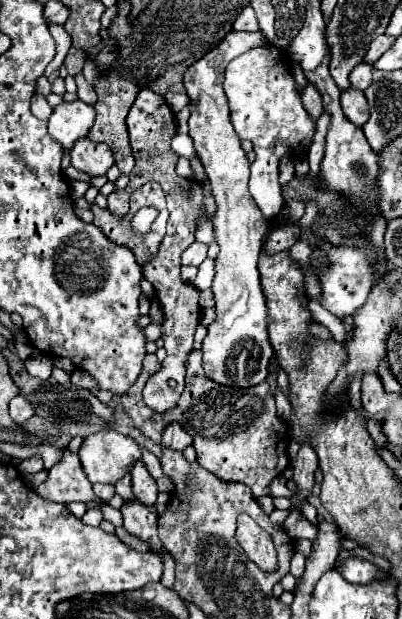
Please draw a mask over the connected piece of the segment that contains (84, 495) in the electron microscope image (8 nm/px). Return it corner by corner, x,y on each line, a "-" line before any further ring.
69,450
63,452
61,464
49,470
49,478
37,488
37,494
53,502
65,502
65,504
83,502
83,504
95,504
97,508
103,508
107,504
105,500
95,496
93,484
87,480
87,474
83,472
79,458

